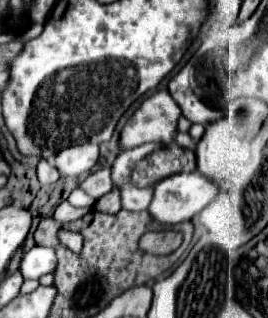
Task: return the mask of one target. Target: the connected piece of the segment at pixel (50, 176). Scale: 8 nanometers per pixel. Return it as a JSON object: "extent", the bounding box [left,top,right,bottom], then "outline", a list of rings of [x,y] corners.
{"extent":[37,162,59,184],"outline":[[[39,162],[39,166],[37,166],[37,176],[39,176],[39,180],[41,180],[41,184],[47,184],[47,182],[55,182],[57,178],[59,178],[59,174],[57,174],[57,170],[55,170],[55,166],[51,166],[49,162]]]}

